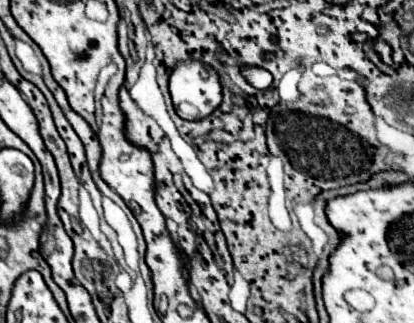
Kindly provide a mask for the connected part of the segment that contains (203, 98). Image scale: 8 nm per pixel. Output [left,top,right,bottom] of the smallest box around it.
[169,62,221,120]

